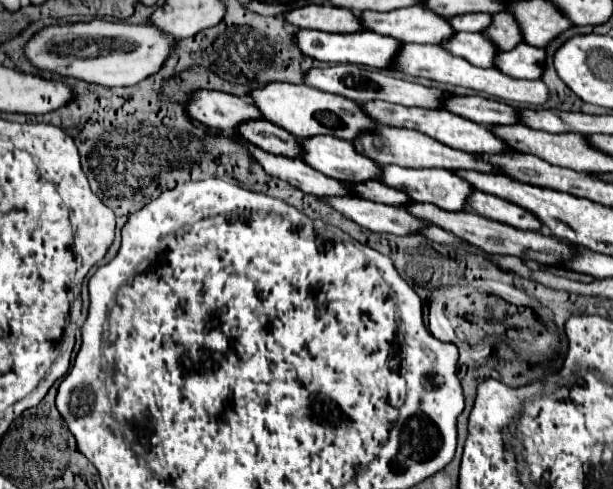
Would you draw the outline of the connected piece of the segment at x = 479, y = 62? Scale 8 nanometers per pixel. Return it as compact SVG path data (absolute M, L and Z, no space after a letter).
M455 33L451 41L443 43L443 49L467 59L477 67L493 67L497 47L481 33Z

